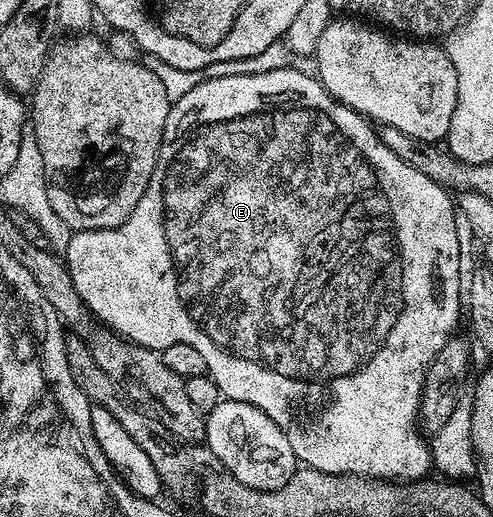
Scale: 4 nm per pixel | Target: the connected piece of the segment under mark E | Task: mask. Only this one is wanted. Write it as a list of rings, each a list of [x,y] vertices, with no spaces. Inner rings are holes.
[[[295,66],[270,70],[266,74],[234,74],[233,76],[214,74],[209,80],[204,80],[198,86],[194,86],[194,90],[190,90],[190,94],[182,94],[182,98],[171,101],[160,143],[160,153],[154,166],[154,174],[150,174],[146,194],[142,194],[142,198],[138,202],[138,206],[134,206],[130,218],[126,218],[126,222],[122,222],[117,228],[95,228],[85,232],[73,232],[68,243],[66,265],[70,278],[73,279],[74,288],[81,296],[82,302],[105,329],[111,330],[117,336],[140,347],[155,350],[174,346],[174,342],[186,342],[190,346],[194,346],[194,350],[198,350],[198,354],[202,354],[202,358],[206,358],[207,375],[211,376],[213,382],[218,386],[221,397],[246,402],[250,406],[262,410],[262,414],[269,416],[284,431],[286,438],[290,438],[290,446],[301,465],[313,468],[316,473],[346,474],[348,472],[351,476],[371,476],[377,480],[393,482],[423,480],[433,467],[429,441],[425,439],[418,427],[420,391],[424,385],[424,371],[430,366],[430,362],[434,362],[438,350],[442,350],[442,346],[447,342],[449,336],[453,335],[455,328],[452,327],[462,320],[460,232],[456,229],[458,212],[454,207],[453,197],[451,200],[448,195],[450,192],[447,187],[438,186],[430,178],[426,178],[426,174],[418,174],[418,170],[414,170],[414,166],[406,166],[406,162],[402,162],[402,158],[398,158],[398,154],[394,154],[381,142],[376,128],[360,113],[334,99],[315,75],[307,76],[306,73],[299,72]]]

